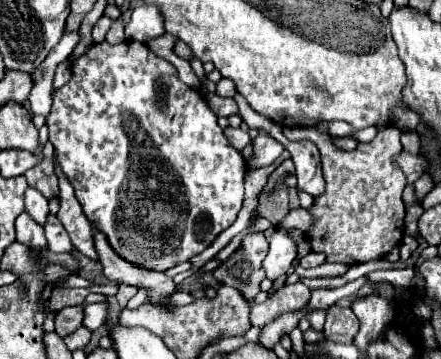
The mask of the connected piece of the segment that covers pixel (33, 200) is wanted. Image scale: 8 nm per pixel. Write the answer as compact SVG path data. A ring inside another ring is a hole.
M27 189L25 191L25 213L35 221L41 223L41 227L45 225L45 219L49 215L49 207L47 207L47 199L37 191L37 189Z

